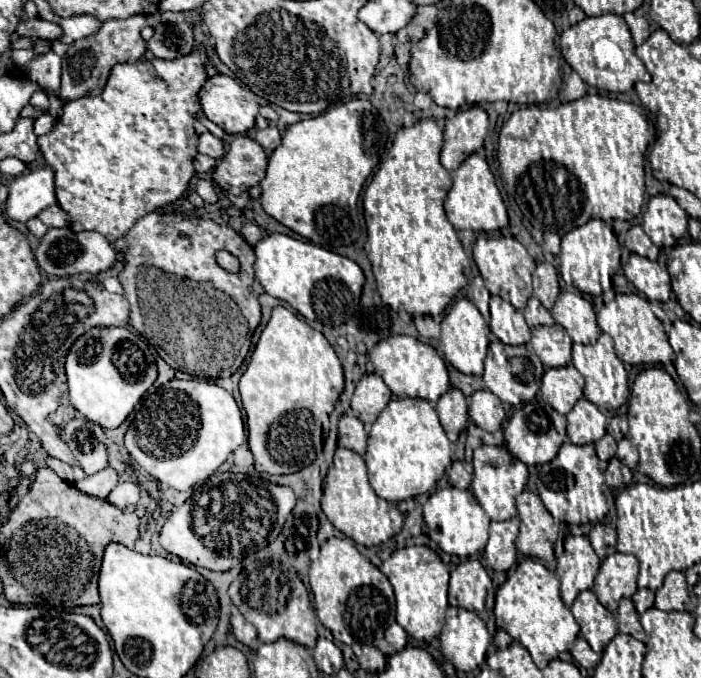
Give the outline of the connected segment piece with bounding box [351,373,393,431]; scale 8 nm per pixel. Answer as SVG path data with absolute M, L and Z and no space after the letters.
M371 373L359 381L359 385L351 397L351 409L353 409L355 417L361 419L365 429L369 431L373 421L379 417L379 413L391 401L391 397L393 397L393 393L383 383L383 379L379 375Z

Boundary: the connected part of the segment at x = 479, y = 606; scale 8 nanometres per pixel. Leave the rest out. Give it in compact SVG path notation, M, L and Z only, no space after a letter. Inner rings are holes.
M465 561L455 571L451 571L449 605L479 613L485 607L489 587L491 579L485 567L479 561Z

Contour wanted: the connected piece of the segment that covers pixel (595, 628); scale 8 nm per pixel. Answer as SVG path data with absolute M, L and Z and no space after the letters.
M583 591L571 605L571 613L581 627L581 635L587 639L595 653L603 653L605 645L617 635L617 621L609 613L593 591Z

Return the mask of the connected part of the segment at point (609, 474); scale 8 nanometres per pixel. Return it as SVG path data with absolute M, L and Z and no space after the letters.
M613 457L609 461L609 467L605 471L605 477L607 477L607 485L609 487L615 487L615 489L623 489L623 487L631 485L631 479L633 479L631 469L625 467L617 457Z

